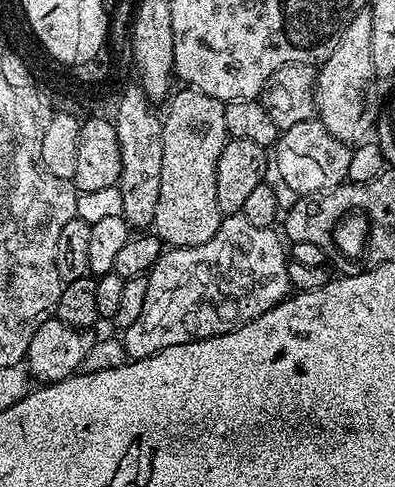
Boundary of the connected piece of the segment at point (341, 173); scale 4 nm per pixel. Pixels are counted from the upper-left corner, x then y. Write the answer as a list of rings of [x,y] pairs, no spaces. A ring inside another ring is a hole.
[[[318,118],[307,122],[295,122],[295,126],[284,129],[277,137],[275,155],[278,158],[282,180],[298,196],[312,192],[326,192],[346,183],[351,166],[351,148],[331,134],[324,122]]]

